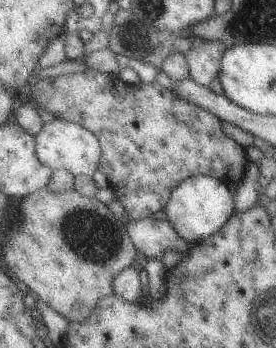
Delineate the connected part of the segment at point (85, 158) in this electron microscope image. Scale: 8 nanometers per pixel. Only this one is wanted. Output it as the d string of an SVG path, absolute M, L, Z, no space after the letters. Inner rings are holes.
M55 119L45 123L35 140L39 162L48 166L52 171L64 170L70 172L74 177L79 175L92 176L99 166L102 155L99 140L90 130L83 128L76 122Z

